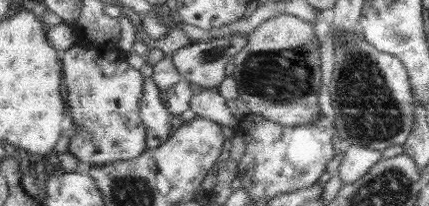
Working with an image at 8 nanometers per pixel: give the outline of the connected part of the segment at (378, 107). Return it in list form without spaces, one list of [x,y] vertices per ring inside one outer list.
[[[360,28],[352,32],[342,32],[338,38],[332,35],[334,49],[334,69],[330,73],[330,83],[326,85],[328,97],[332,101],[335,128],[338,138],[348,145],[360,145],[367,149],[382,151],[392,145],[402,146],[413,126],[413,103],[409,79],[402,63],[397,57],[378,51],[362,37]]]

